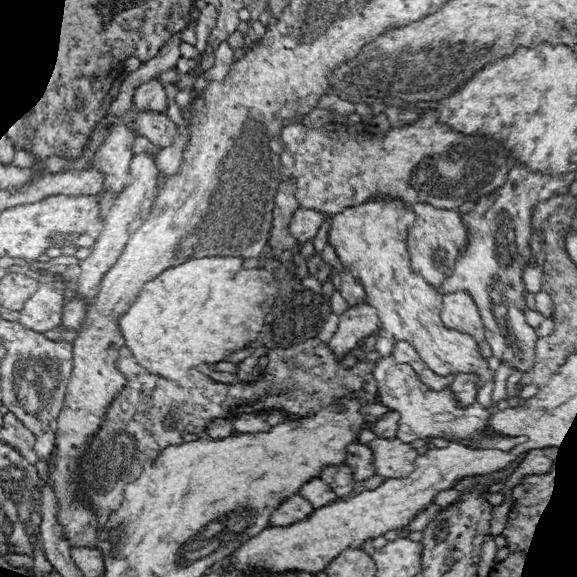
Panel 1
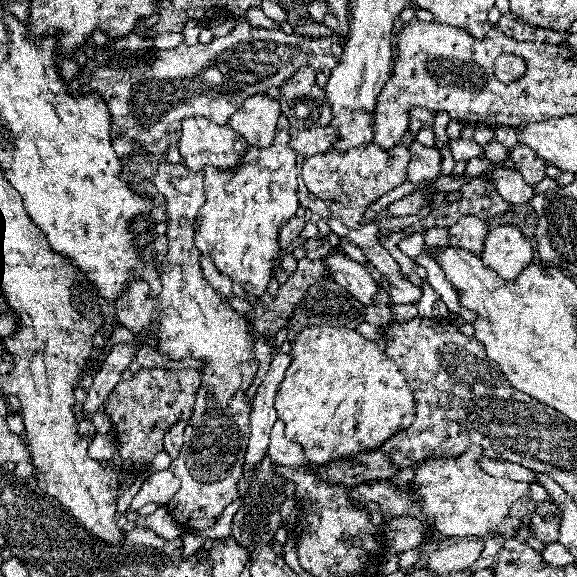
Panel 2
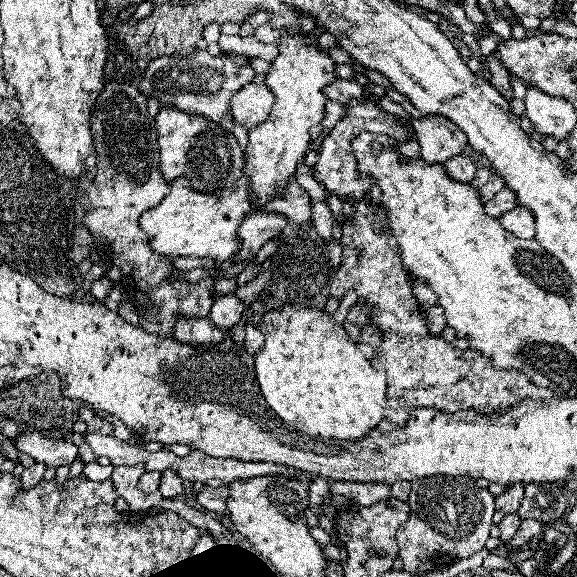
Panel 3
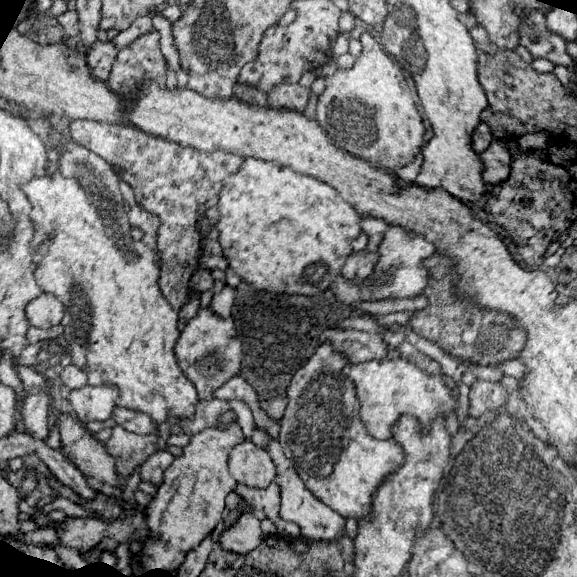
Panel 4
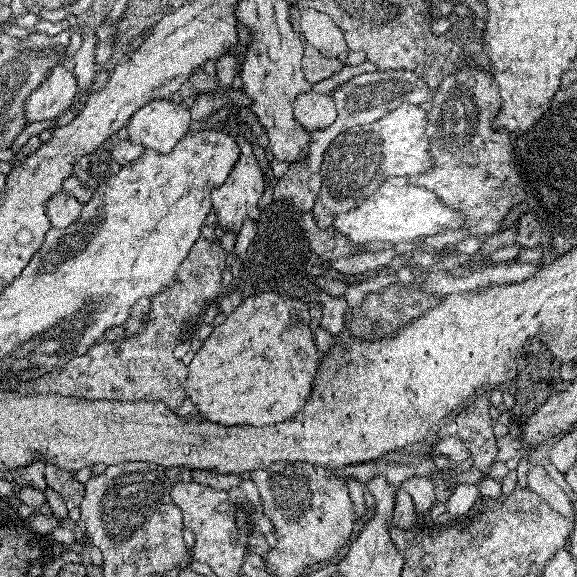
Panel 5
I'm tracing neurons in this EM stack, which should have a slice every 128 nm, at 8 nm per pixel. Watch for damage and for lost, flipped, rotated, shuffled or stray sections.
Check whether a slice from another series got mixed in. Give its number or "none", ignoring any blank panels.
none

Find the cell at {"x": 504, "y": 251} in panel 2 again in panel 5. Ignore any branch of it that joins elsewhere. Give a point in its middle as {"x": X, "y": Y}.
{"x": 62, "y": 209}

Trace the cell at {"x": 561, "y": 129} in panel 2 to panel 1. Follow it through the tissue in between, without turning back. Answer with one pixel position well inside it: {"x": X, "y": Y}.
{"x": 399, "y": 561}

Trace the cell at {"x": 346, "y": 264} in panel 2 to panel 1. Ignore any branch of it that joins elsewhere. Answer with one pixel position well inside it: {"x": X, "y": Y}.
{"x": 353, "y": 325}

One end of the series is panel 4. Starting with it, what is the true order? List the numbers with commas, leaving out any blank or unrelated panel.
4, 5, 3, 1, 2

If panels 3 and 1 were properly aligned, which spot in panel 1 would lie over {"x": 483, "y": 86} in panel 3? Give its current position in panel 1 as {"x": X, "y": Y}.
{"x": 446, "y": 503}

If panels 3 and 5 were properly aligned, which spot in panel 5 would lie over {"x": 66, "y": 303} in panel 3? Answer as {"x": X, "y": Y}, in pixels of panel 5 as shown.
{"x": 532, "y": 277}

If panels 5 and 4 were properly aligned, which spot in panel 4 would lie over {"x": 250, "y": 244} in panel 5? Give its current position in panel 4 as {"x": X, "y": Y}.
{"x": 231, "y": 324}

